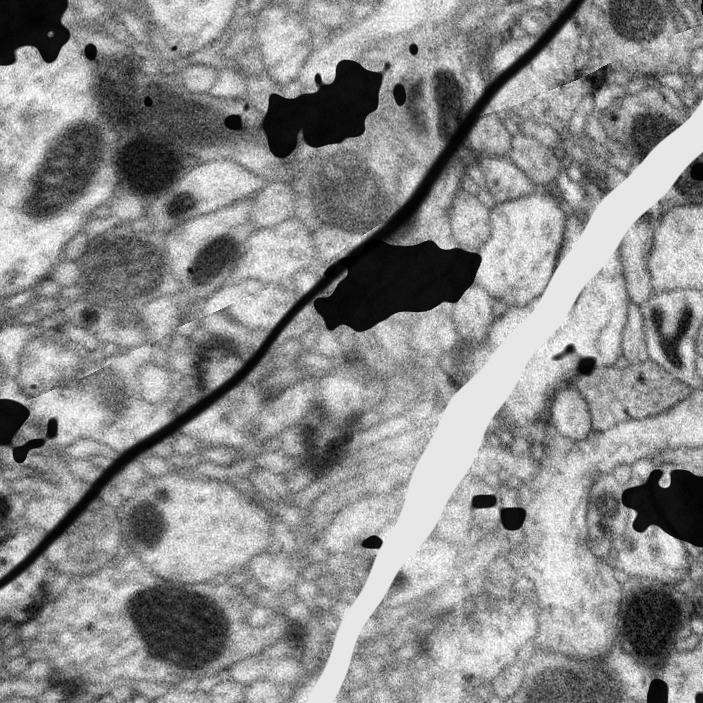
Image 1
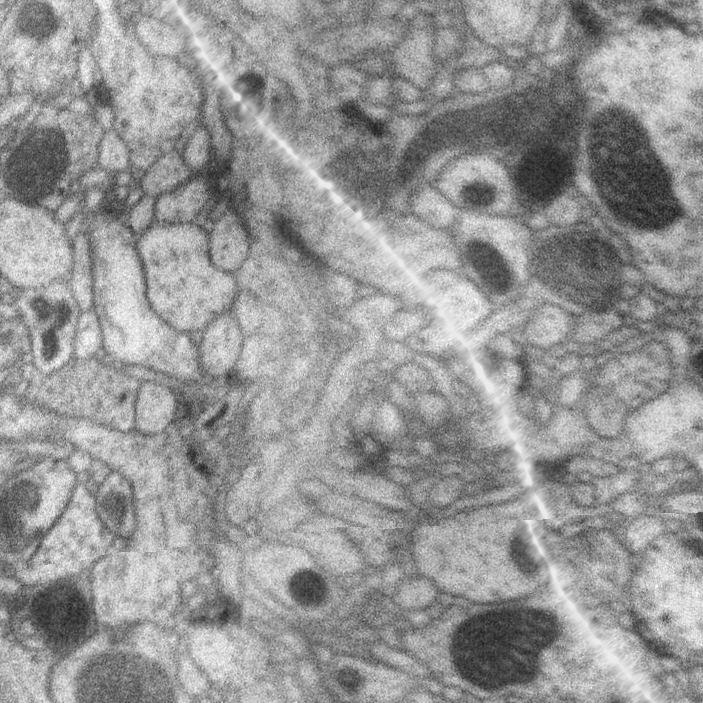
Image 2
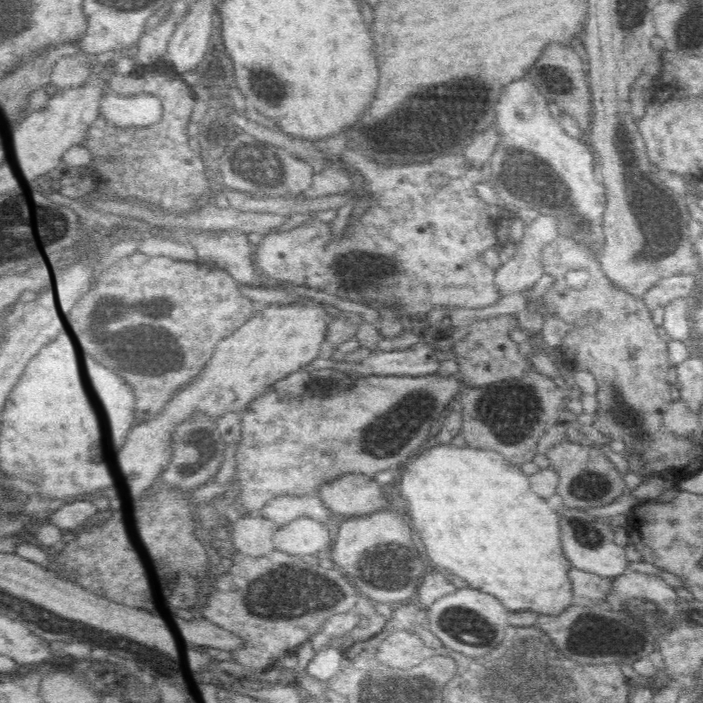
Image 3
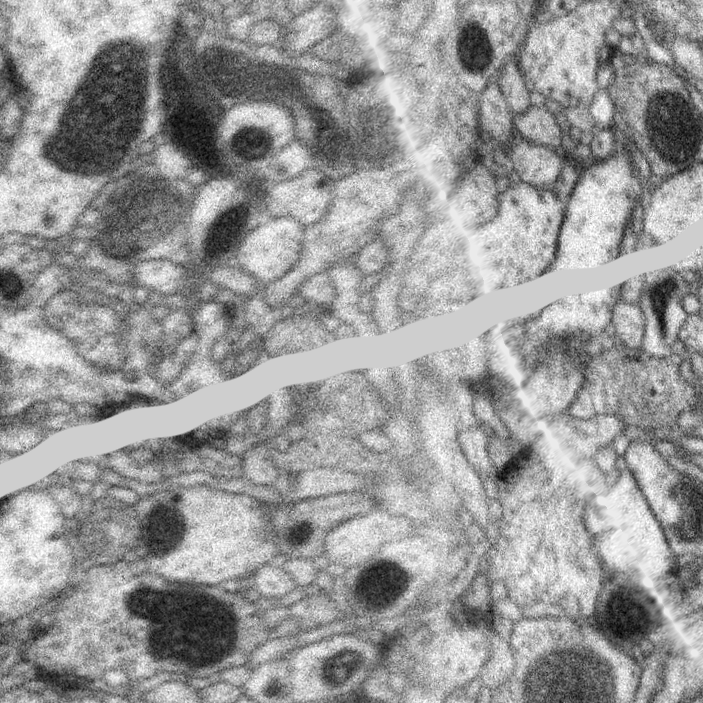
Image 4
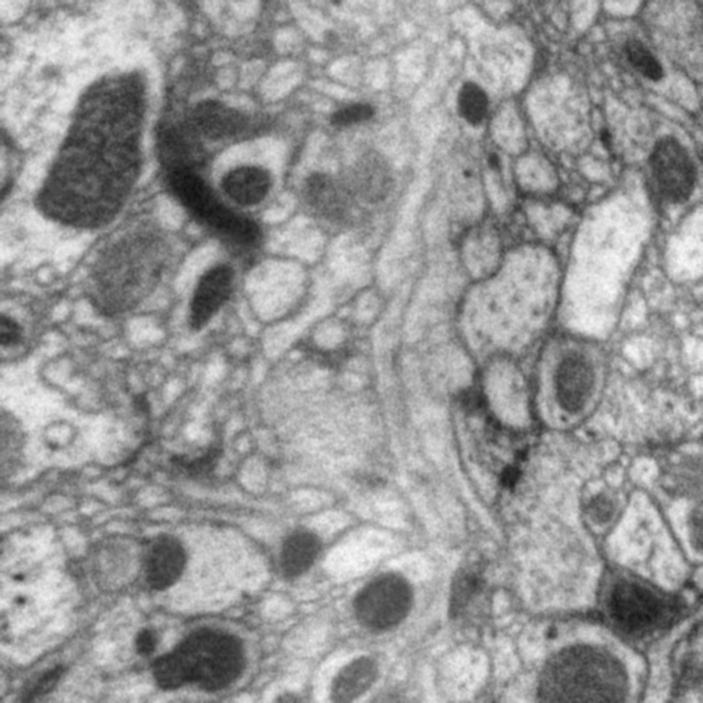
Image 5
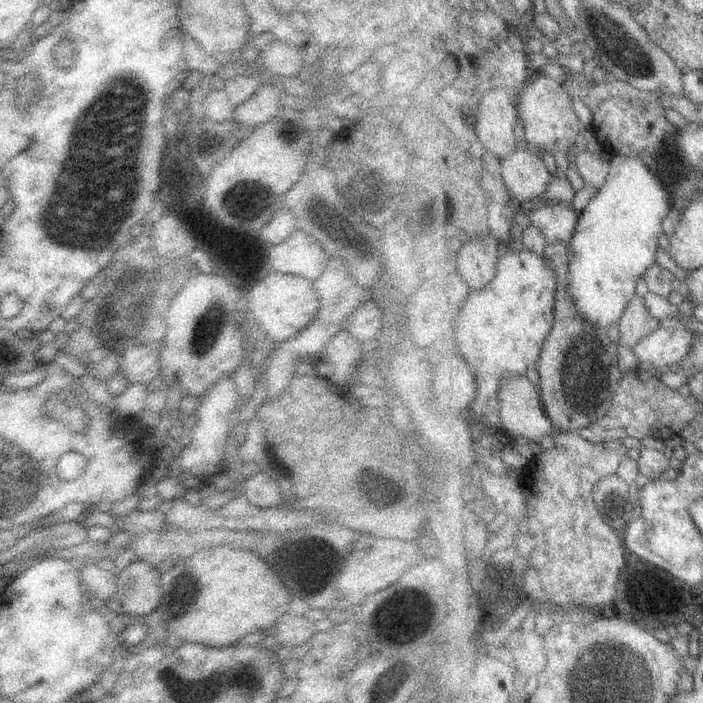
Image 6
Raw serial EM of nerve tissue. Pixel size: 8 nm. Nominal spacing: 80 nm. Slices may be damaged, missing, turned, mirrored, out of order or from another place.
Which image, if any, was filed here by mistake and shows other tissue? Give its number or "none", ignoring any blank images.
3

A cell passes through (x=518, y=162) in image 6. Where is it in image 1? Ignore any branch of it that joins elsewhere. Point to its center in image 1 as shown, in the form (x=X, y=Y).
(x=539, y=162)

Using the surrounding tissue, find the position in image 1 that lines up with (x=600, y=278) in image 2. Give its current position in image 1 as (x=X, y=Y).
(x=94, y=278)

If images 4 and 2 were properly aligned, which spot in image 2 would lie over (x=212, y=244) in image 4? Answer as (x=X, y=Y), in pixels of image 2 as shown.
(x=508, y=295)

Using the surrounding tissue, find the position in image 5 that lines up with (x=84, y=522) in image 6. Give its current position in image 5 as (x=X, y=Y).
(x=72, y=491)

